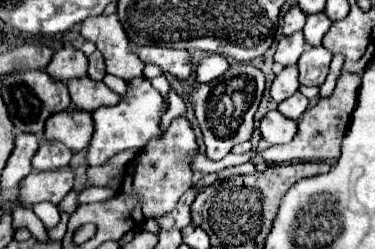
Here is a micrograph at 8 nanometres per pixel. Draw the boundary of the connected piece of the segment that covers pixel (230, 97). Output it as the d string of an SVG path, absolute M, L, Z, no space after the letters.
M231 64L227 74L223 74L221 78L193 88L189 100L199 120L209 160L225 158L235 144L251 138L253 114L257 112L259 100L263 96L263 88L265 88L265 76L259 68L251 64Z

